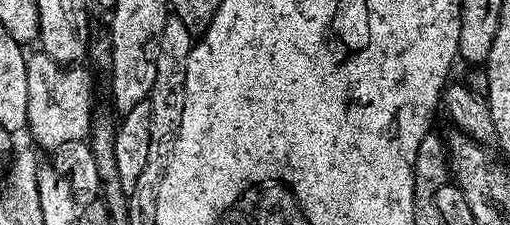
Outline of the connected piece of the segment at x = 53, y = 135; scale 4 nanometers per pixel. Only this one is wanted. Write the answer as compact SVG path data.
M28 52L27 78L29 79L29 111L26 132L47 151L53 151L64 143L84 140L91 130L95 114L92 75L83 65L60 67L49 54Z

